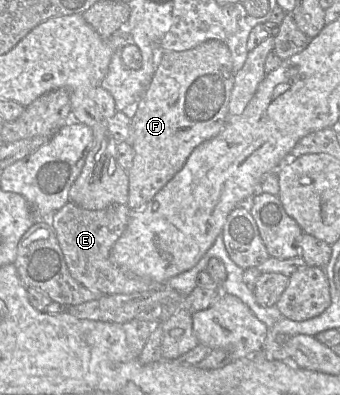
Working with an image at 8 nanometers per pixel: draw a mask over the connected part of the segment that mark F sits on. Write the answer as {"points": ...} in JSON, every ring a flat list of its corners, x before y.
{"points":[[208,40,185,51,165,51,152,82,138,101,137,111,131,119,130,144,135,156,129,176,128,206,142,209,184,167,196,147,217,136,228,122,229,101,235,74,231,52,219,40]]}

